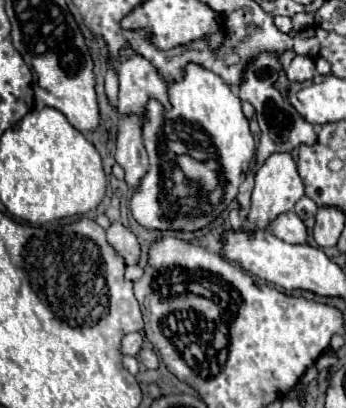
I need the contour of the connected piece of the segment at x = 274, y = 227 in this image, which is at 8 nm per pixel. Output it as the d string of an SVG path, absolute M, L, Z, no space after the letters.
M295 212L281 214L281 218L271 222L269 230L277 238L281 238L289 244L305 244L307 242L307 226L303 224L303 220Z

